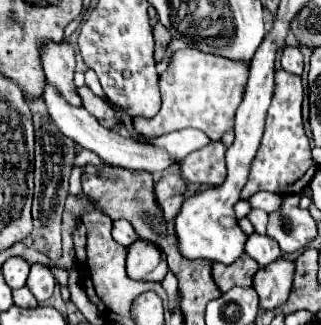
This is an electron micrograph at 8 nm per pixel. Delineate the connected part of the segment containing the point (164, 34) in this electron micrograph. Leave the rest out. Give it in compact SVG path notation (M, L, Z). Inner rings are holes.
M155 23L153 35L155 35L155 61L159 63L163 59L163 55L165 55L165 47L167 47L167 43L171 39L171 33L161 23Z

